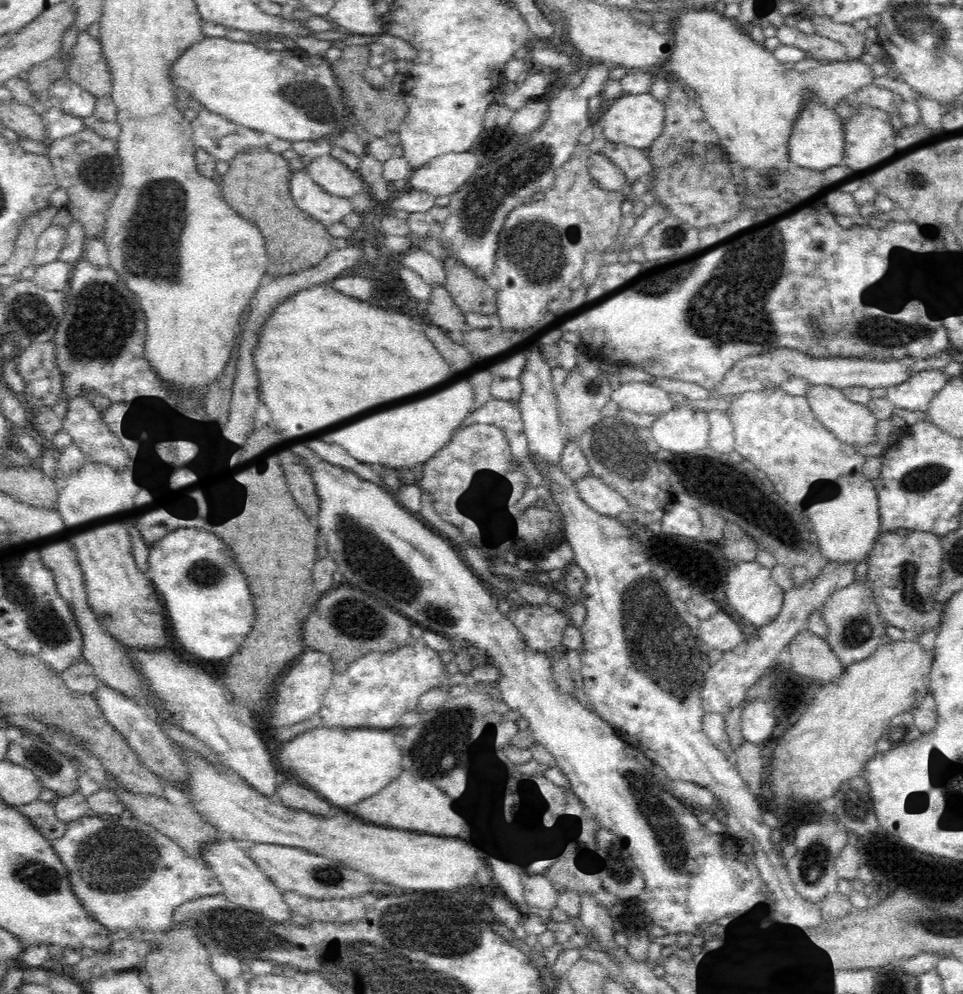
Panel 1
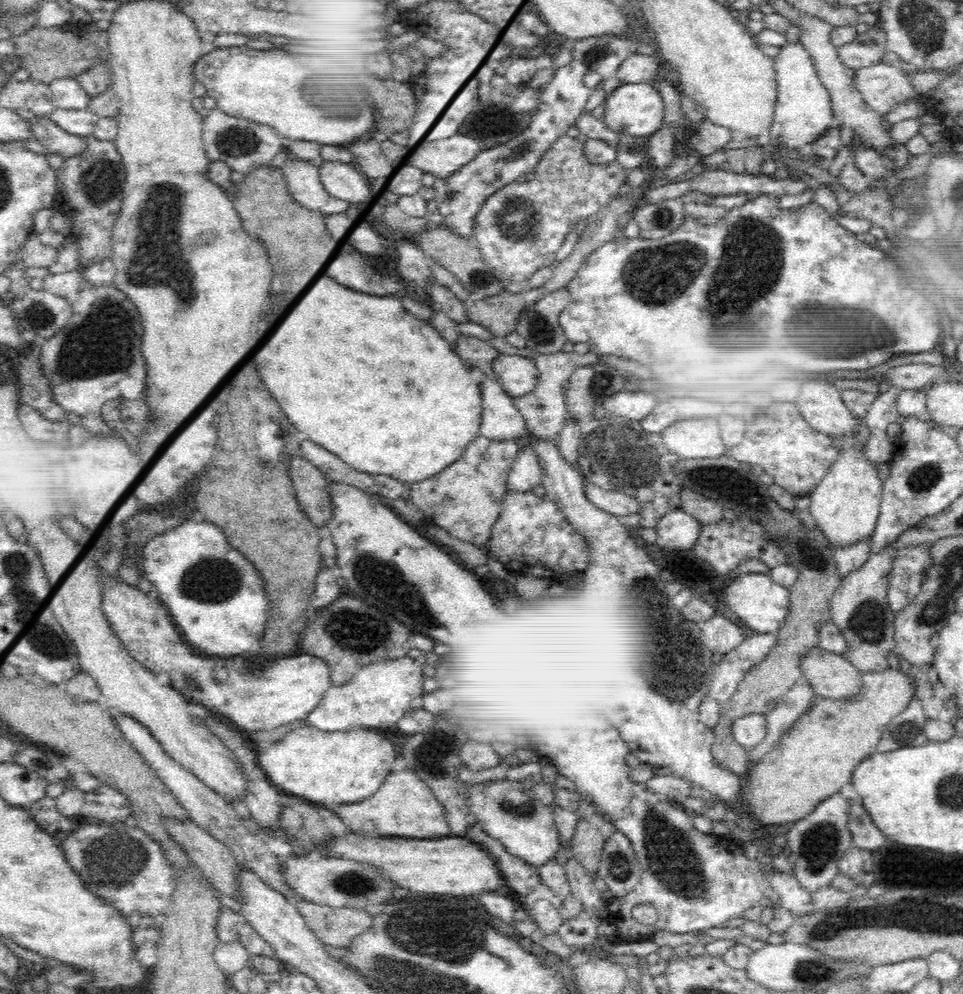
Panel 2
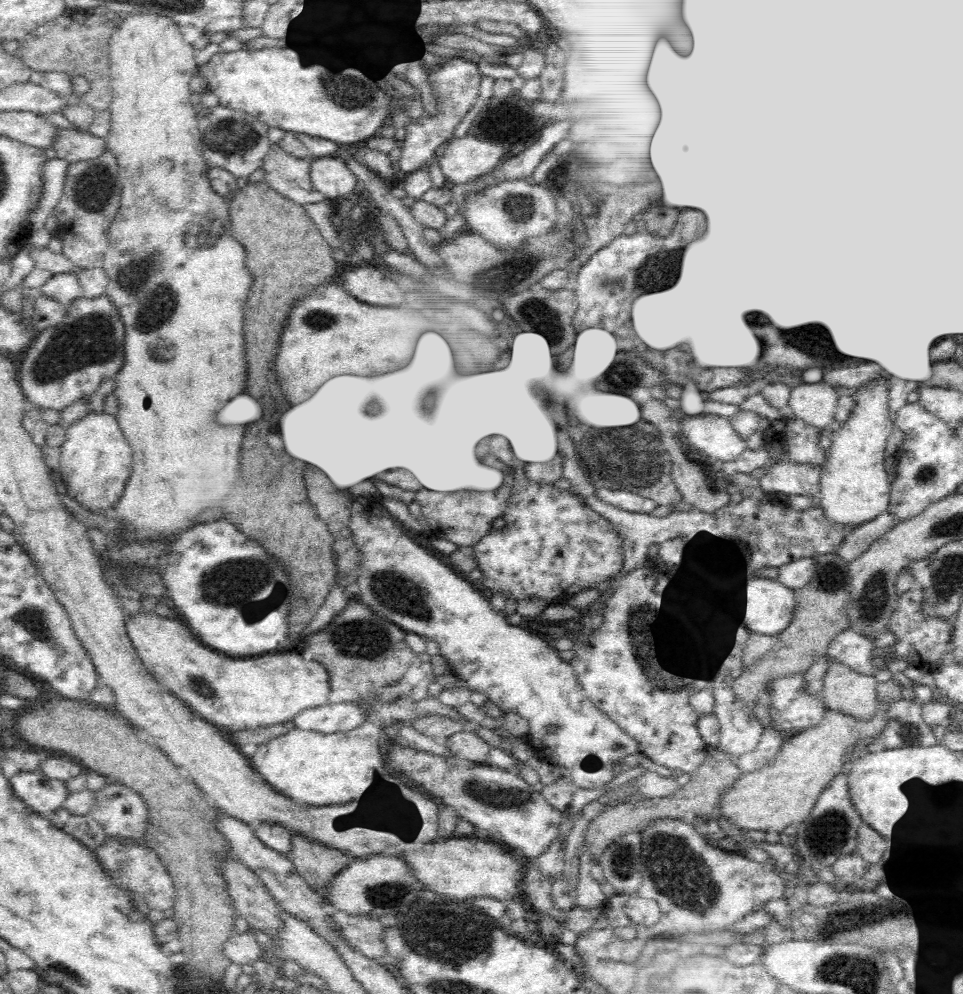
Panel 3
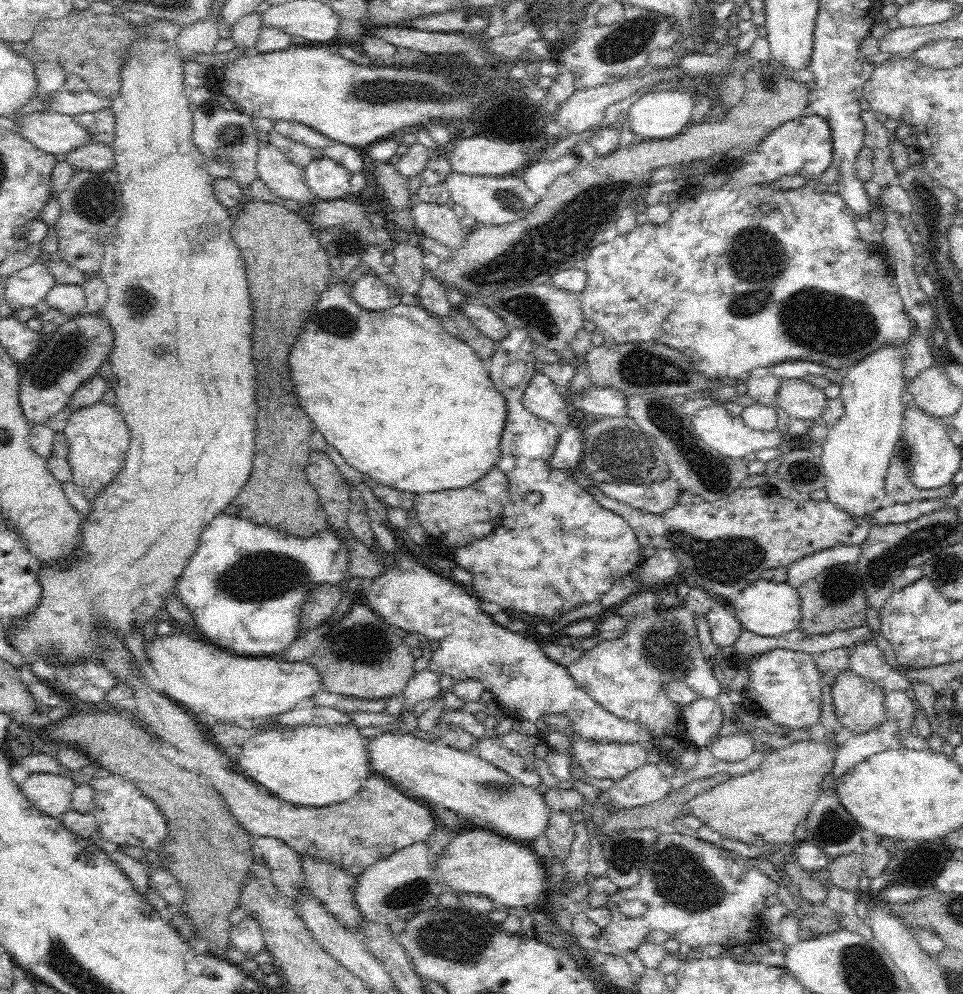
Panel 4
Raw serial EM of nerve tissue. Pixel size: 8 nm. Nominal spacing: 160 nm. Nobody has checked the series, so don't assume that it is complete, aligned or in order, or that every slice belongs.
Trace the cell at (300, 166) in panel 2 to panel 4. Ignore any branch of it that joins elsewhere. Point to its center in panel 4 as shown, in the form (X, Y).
(275, 170)

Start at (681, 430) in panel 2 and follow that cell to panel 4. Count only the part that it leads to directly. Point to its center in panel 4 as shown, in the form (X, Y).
(714, 425)

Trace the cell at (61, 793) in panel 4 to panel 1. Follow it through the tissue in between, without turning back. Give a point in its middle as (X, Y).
(16, 786)

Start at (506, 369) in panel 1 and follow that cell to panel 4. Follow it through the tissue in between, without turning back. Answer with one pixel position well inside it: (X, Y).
(543, 398)

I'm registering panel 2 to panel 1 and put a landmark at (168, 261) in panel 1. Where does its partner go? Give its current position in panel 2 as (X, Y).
(173, 260)

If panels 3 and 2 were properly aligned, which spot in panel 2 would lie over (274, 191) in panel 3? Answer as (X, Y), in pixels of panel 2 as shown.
(282, 197)

